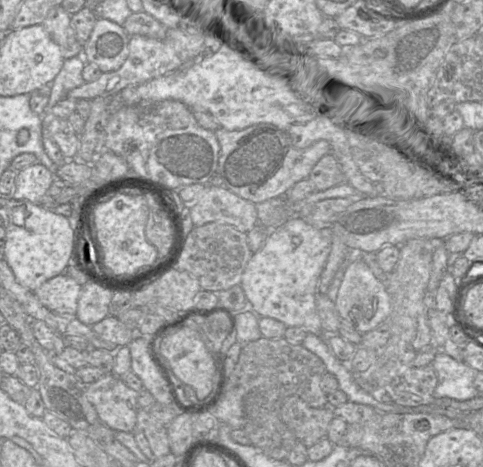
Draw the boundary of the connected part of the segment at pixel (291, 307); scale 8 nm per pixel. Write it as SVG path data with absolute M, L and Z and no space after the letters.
M298 217L270 229L265 244L252 254L241 276L240 286L249 308L257 316L276 319L286 327L298 327L306 333L323 335L316 297L331 248L331 236L330 229L318 231Z

